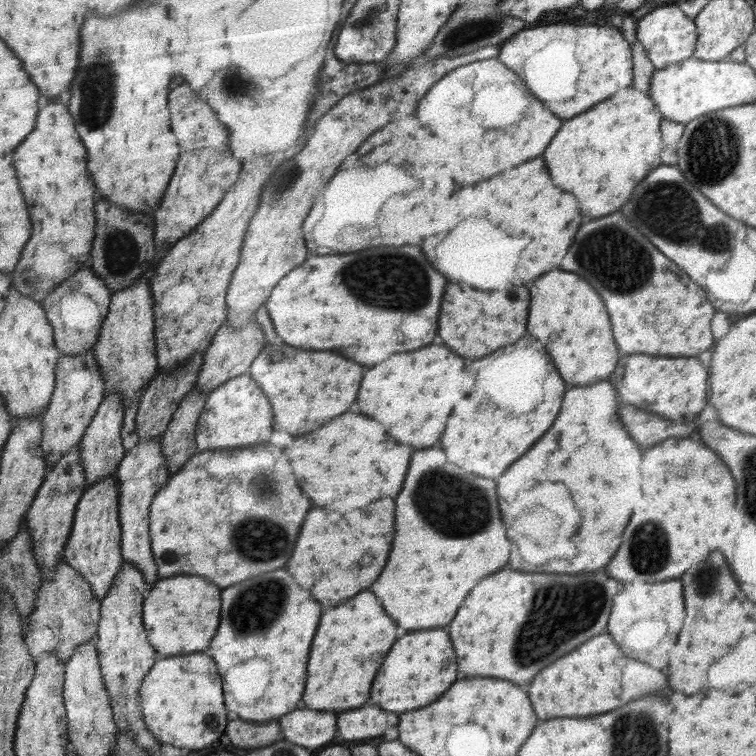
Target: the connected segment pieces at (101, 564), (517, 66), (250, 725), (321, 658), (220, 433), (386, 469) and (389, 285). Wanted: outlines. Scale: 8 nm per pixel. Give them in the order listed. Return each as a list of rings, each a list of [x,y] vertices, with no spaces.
[[[115,475],[90,484],[77,507],[72,534],[63,554],[64,560],[71,563],[91,583],[93,593],[101,601],[113,587],[115,577],[124,563],[119,513],[119,506],[122,505],[121,486],[120,479]]]
[[[553,24],[529,28],[519,31],[501,45],[502,52],[498,59],[514,69],[523,80],[527,80],[531,92],[541,96],[546,106],[563,120],[583,115],[629,86],[631,78],[634,78],[629,44],[609,24]]]
[[[231,720],[227,734],[231,736],[235,746],[243,748],[269,747],[281,738],[281,728],[279,724],[257,724],[257,722],[247,722],[247,720]]]
[[[361,592],[345,604],[327,610],[311,650],[309,680],[303,698],[307,706],[319,710],[351,710],[363,706],[371,698],[373,680],[385,656],[399,638],[397,632],[397,622],[381,608],[373,592]]]
[[[250,373],[242,374],[224,382],[209,393],[196,432],[198,450],[213,451],[219,448],[239,448],[269,442],[275,432],[273,424],[275,424],[273,406],[265,396],[265,391]]]
[[[347,412],[323,428],[295,438],[291,446],[285,448],[299,486],[311,504],[339,512],[351,512],[385,496],[397,496],[409,472],[411,452],[413,448],[393,440],[383,424],[371,422],[371,418],[355,412]]]
[[[379,246],[343,256],[309,256],[275,287],[264,309],[269,311],[268,325],[277,330],[287,344],[307,350],[337,350],[343,356],[373,366],[385,362],[395,352],[411,352],[433,344],[433,340],[421,338],[395,338],[395,312],[403,318],[425,316],[433,324],[433,332],[437,332],[445,286],[447,278],[431,266],[421,246]]]

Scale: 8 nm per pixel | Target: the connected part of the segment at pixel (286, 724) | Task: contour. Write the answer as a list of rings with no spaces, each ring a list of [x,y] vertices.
[[[295,710],[283,720],[283,734],[293,744],[305,748],[319,748],[329,744],[337,736],[337,716],[319,710]]]

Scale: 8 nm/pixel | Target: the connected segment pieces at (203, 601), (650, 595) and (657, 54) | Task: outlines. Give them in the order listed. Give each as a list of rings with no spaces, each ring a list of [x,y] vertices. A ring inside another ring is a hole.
[[[177,576],[159,580],[145,600],[145,624],[151,644],[163,654],[191,654],[205,650],[217,634],[221,620],[221,588],[203,576]]]
[[[671,579],[656,583],[631,581],[623,583],[623,590],[615,594],[615,608],[611,608],[611,636],[623,644],[627,656],[655,664],[655,668],[667,666],[667,652],[675,644],[677,630],[683,622],[683,598],[680,580]]]
[[[675,4],[655,6],[636,21],[636,40],[641,44],[644,54],[654,69],[666,68],[671,64],[678,64],[688,60],[693,55],[695,46],[696,27],[694,23],[679,11]]]

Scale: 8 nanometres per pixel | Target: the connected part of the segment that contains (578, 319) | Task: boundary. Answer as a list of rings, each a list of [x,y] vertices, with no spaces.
[[[553,270],[535,282],[531,296],[529,332],[551,348],[551,356],[555,356],[563,378],[575,386],[589,386],[597,380],[610,378],[611,372],[617,370],[615,362],[619,352],[611,338],[611,316],[601,294],[577,274]]]

